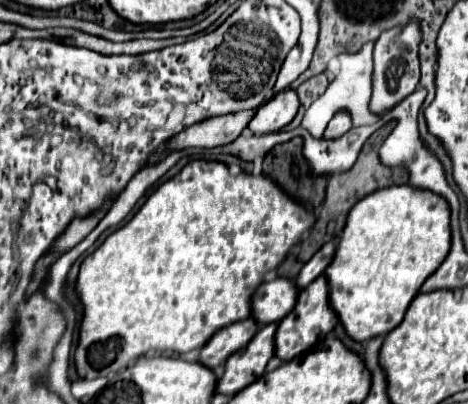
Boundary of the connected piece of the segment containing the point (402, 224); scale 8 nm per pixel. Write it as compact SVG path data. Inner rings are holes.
M409 185L387 187L359 199L351 213L347 213L345 229L339 235L335 257L325 269L329 285L331 309L345 327L345 333L353 341L367 341L393 331L405 317L411 299L419 293L423 281L443 263L451 249L449 229L449 205L445 199L431 191L413 189Z

